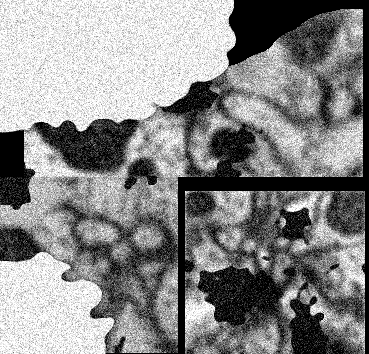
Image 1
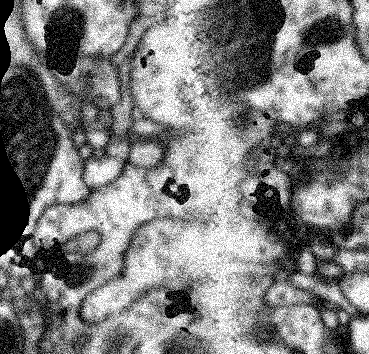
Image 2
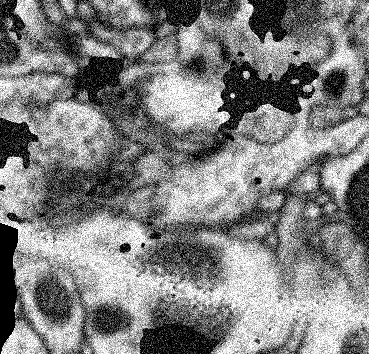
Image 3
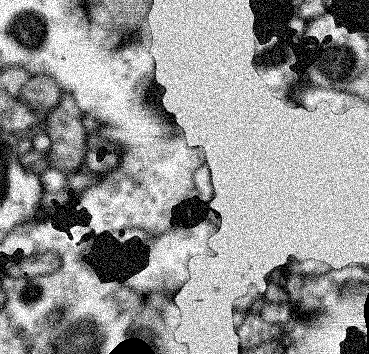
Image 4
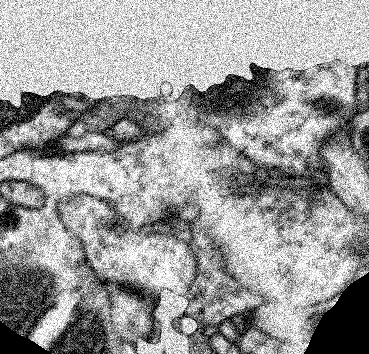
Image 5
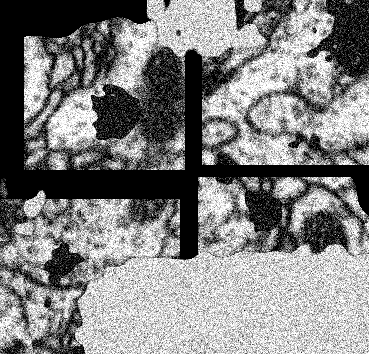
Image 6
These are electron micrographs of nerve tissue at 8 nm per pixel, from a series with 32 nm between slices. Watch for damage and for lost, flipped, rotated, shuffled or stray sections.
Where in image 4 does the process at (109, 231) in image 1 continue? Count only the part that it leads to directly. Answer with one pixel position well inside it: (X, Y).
(54, 180)

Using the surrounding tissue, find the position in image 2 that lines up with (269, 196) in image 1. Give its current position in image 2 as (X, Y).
(337, 317)

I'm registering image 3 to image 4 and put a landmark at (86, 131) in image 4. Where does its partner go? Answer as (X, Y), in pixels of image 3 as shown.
(276, 230)

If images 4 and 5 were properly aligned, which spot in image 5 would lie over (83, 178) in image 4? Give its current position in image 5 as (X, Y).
(102, 139)

